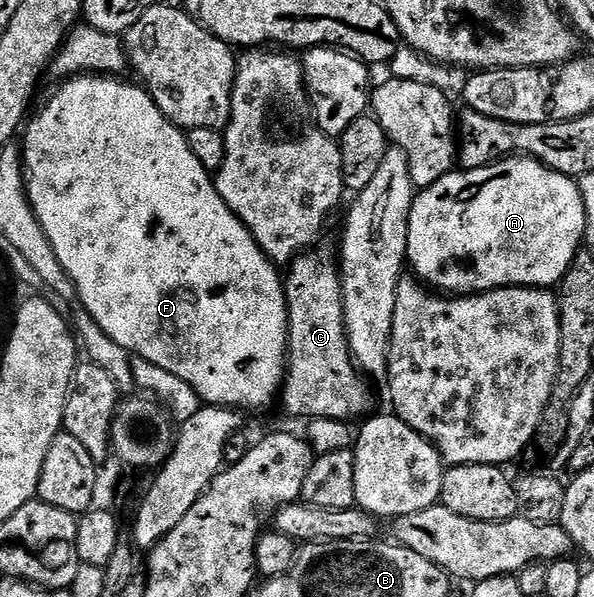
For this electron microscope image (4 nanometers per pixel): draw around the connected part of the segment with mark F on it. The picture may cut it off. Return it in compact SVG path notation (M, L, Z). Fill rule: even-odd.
M80 75L64 80L63 85L51 98L47 101L47 106L39 113L39 118L32 123L31 126L26 126L25 132L21 137L22 152L23 152L23 171L26 176L26 190L29 203L32 205L32 210L36 213L37 219L44 228L45 235L48 236L49 243L52 244L53 251L56 252L57 259L61 261L61 265L65 271L70 275L73 283L76 285L78 293L78 302L84 305L100 325L101 330L113 339L115 343L127 349L131 355L148 360L149 363L158 365L169 371L172 375L177 375L177 378L183 379L199 396L203 403L208 405L218 405L234 409L236 411L244 411L243 409L263 409L271 400L280 396L283 379L287 371L287 291L285 288L284 278L281 276L280 270L277 268L274 261L268 259L265 251L261 251L261 247L257 243L257 239L253 239L253 235L249 231L249 227L245 227L245 223L241 223L241 219L237 216L230 207L225 203L225 199L221 199L221 195L217 191L212 174L208 173L205 167L201 167L201 163L197 160L197 155L193 155L193 151L189 151L189 143L187 142L187 134L180 129L178 125L174 125L172 121L167 118L165 114L157 107L157 103L152 99L150 93L146 89L140 87L138 84L126 85L125 82L119 81L118 76L115 75Z

